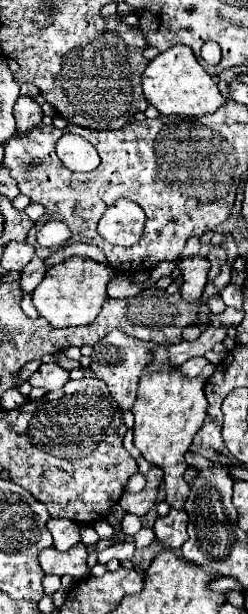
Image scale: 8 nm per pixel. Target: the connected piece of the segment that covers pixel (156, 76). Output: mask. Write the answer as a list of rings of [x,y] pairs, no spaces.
[[[175,45],[165,53],[157,55],[149,61],[143,71],[143,93],[151,105],[155,105],[163,115],[181,115],[181,117],[199,117],[205,113],[215,113],[221,105],[225,105],[225,97],[221,95],[213,77],[199,65],[191,47]]]

